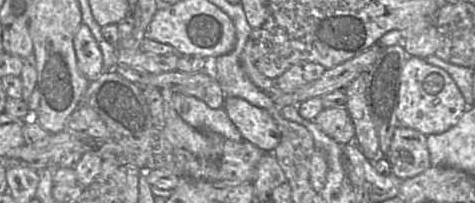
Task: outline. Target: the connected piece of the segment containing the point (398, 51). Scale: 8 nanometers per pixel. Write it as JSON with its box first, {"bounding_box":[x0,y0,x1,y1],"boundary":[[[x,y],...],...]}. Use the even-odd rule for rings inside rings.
{"bounding_box":[365,17,433,158],"boundary":[[[433,17],[416,22],[415,24],[402,30],[392,30],[384,34],[376,43],[377,45],[382,47],[382,50],[379,53],[375,63],[367,72],[368,80],[366,84],[365,94],[370,116],[379,138],[382,157],[386,158],[386,153],[389,150],[394,131],[397,127],[401,126],[397,117],[401,72],[407,60],[412,57],[407,54],[406,50],[401,45],[401,42],[410,37],[423,33],[424,31],[432,27],[432,22]]]}

